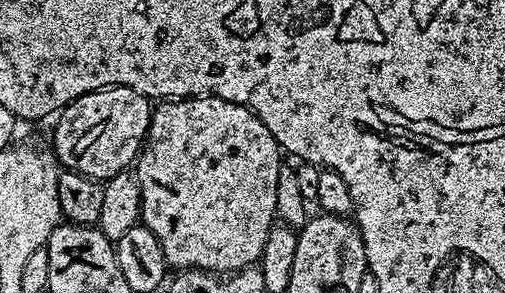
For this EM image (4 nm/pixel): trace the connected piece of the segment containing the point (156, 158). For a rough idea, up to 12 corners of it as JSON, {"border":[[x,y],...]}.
{"border":[[219,97],[153,106],[141,224],[167,266],[253,266],[278,140]]}

